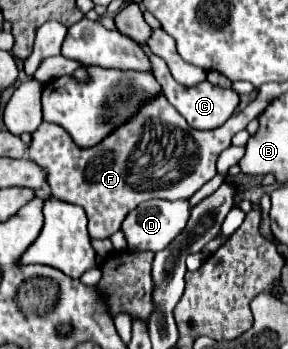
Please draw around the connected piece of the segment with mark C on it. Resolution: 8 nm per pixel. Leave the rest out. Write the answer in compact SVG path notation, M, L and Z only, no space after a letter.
M144 44L142 48L146 50L146 54L148 54L150 60L152 60L154 78L156 78L158 84L162 86L164 96L166 96L168 102L184 116L184 120L186 120L192 128L196 128L196 130L214 130L214 128L218 128L220 124L224 124L224 122L234 114L234 110L236 110L236 106L238 106L238 94L236 94L232 88L226 90L226 88L220 88L220 86L210 84L208 80L204 80L204 82L196 84L196 86L190 86L190 88L188 88L188 86L182 86L182 84L178 84L178 82L172 78L170 70L168 70L168 66L166 66L166 62L164 62L162 58L154 56L154 54L148 50L146 44Z

